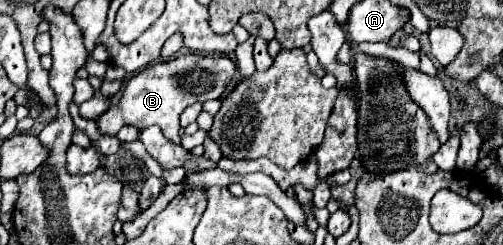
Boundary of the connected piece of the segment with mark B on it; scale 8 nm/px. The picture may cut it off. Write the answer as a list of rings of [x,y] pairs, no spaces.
[[[186,54],[178,56],[170,62],[156,62],[136,72],[128,84],[124,84],[122,98],[116,106],[108,108],[102,116],[98,116],[96,124],[102,134],[116,136],[122,126],[148,128],[152,124],[160,126],[162,134],[180,144],[180,114],[196,104],[212,98],[220,98],[224,92],[224,84],[234,76],[234,62],[228,56],[196,56]]]

